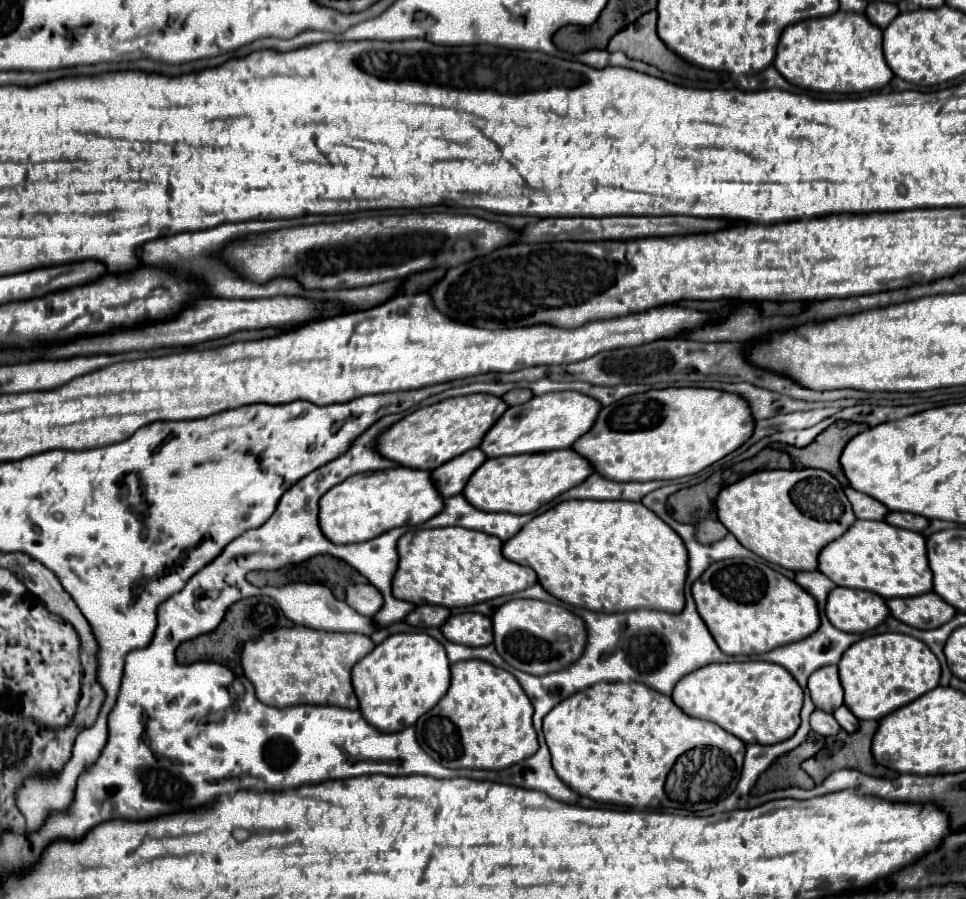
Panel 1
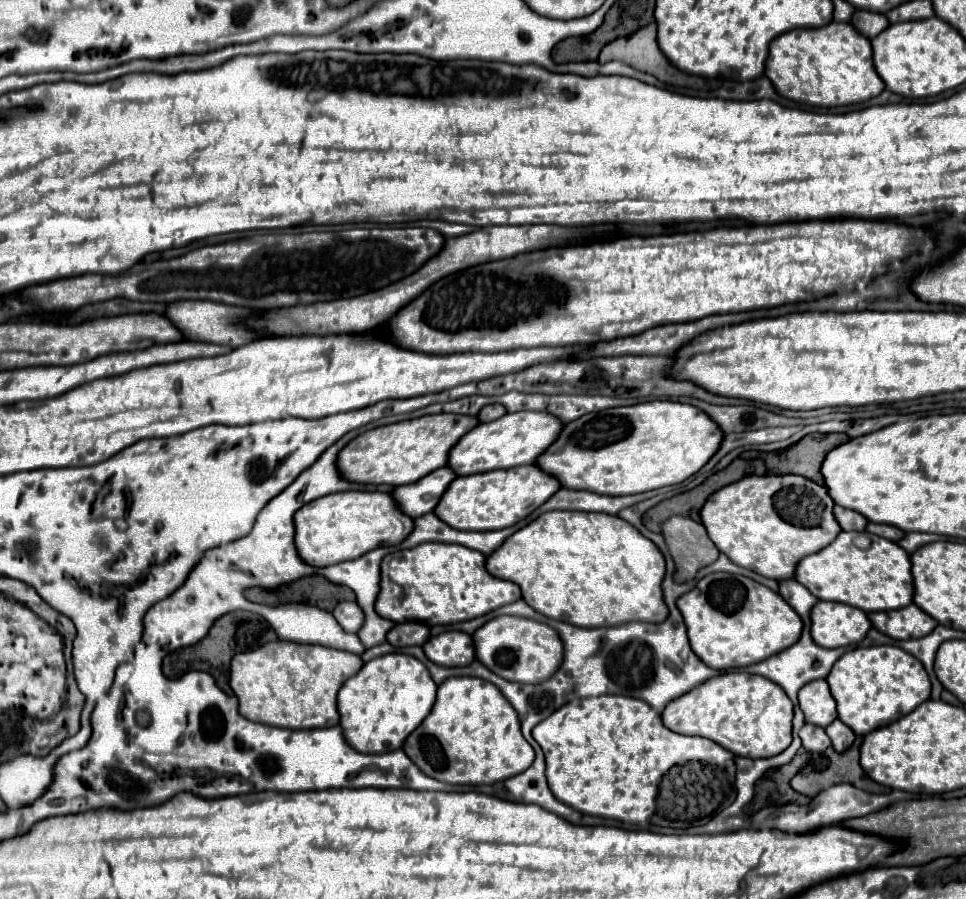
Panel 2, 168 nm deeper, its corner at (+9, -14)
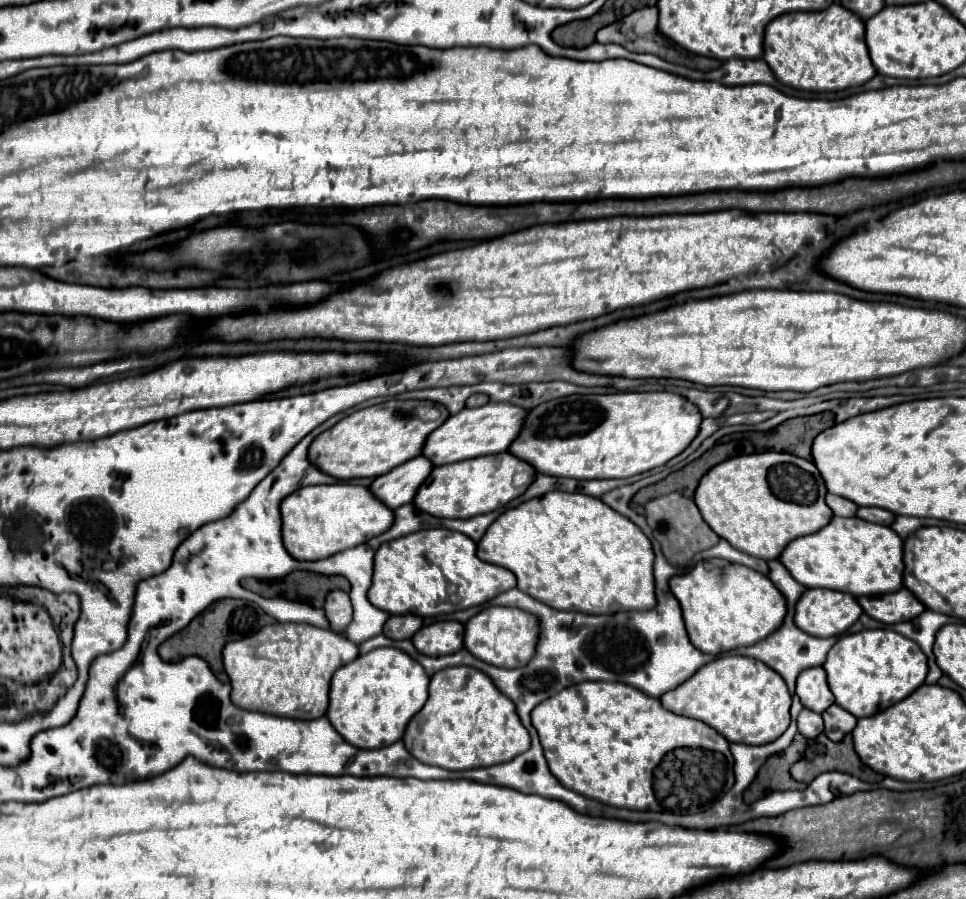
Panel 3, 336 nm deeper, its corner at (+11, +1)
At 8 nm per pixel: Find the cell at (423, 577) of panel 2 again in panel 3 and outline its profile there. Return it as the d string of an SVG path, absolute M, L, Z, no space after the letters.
M423 529L377 549L373 585L367 597L377 609L391 615L435 617L481 605L497 593L513 589L515 583L509 569L481 561L475 555L475 543L467 535L449 529Z

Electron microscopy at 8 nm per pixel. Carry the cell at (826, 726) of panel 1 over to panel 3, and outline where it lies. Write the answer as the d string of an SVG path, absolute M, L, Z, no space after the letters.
M803 709L799 713L797 725L799 725L799 733L803 737L809 737L809 739L815 739L817 735L823 733L823 719L821 719L821 715L815 713L815 711L809 711L809 709Z

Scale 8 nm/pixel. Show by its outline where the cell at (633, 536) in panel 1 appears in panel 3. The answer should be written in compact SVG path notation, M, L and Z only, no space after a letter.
M549 491L543 497L535 497L507 509L497 517L497 521L493 521L477 543L477 557L509 569L517 577L517 589L545 605L551 605L553 609L605 615L617 611L645 611L653 609L657 603L653 581L655 555L651 541L633 521L591 495Z

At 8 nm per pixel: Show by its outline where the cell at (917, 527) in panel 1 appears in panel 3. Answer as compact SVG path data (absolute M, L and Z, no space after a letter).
M859 507L857 509L857 517L859 519L865 519L869 523L879 523L879 525L885 525L889 527L895 519L895 515L887 509L881 509L881 507Z

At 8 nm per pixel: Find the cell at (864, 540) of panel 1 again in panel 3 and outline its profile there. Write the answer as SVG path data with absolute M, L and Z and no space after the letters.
M834 516L833 521L811 535L791 541L779 561L803 587L827 587L861 595L883 595L903 587L903 541L891 527L863 521L859 517Z

